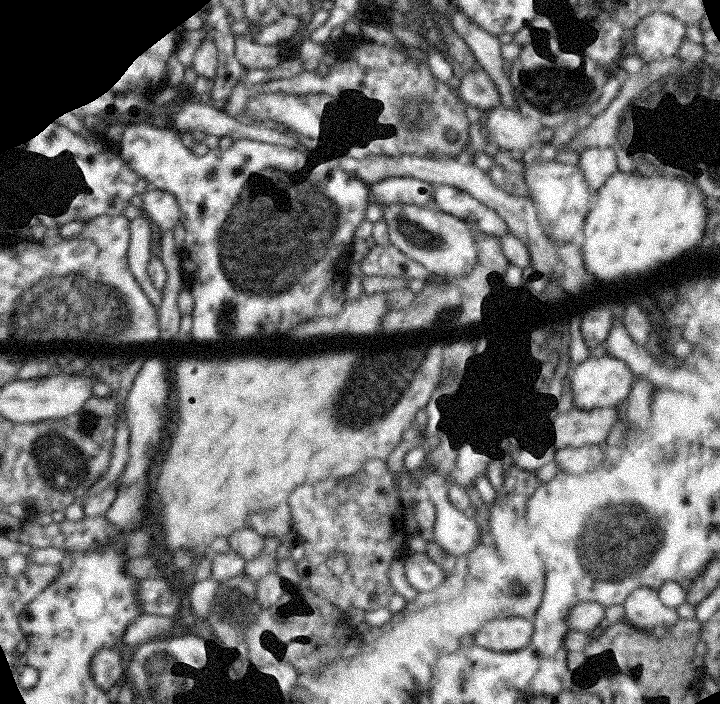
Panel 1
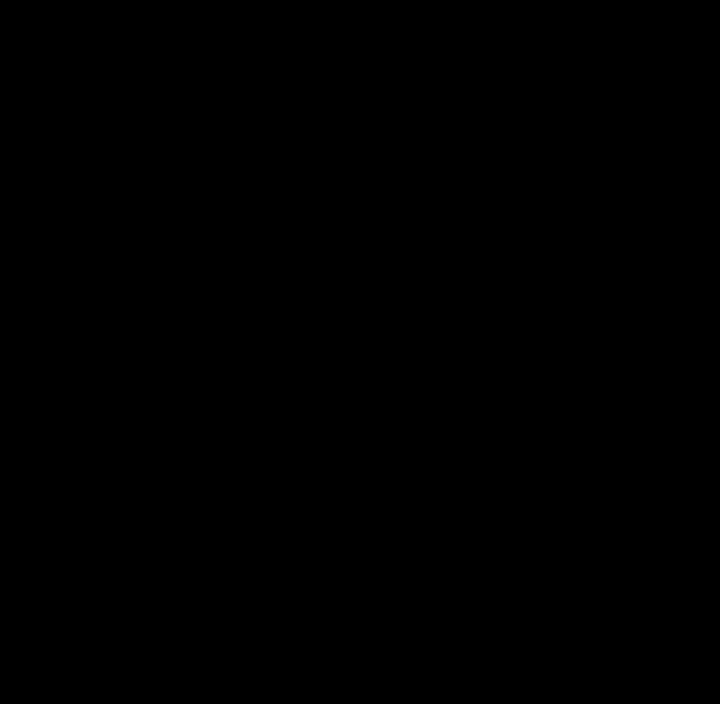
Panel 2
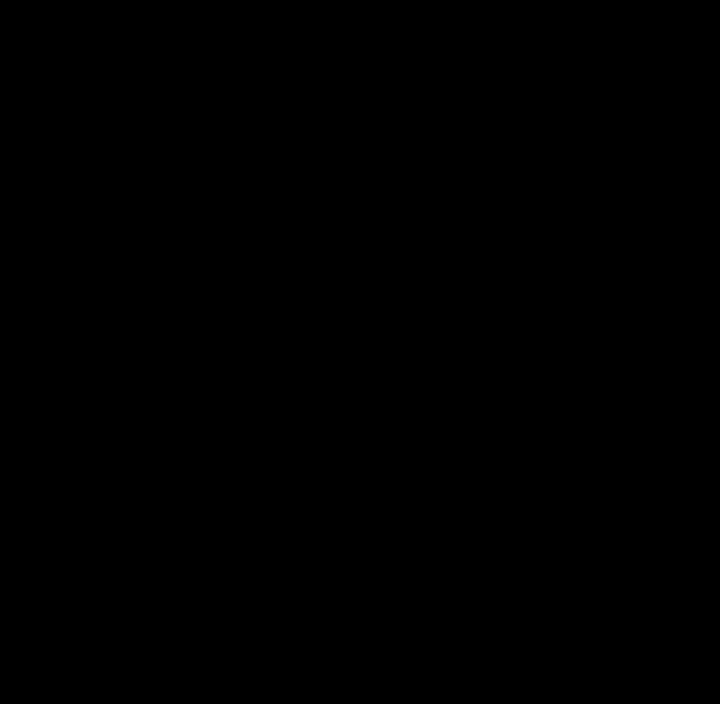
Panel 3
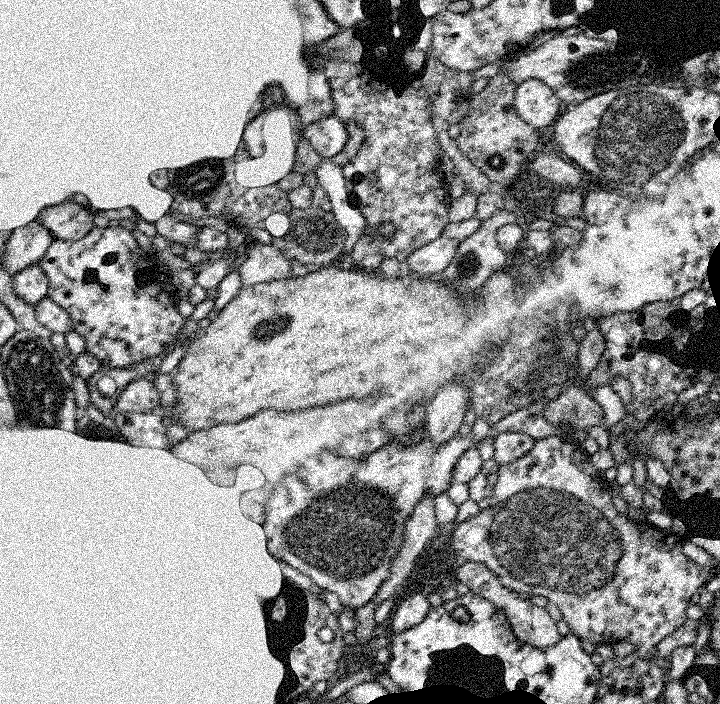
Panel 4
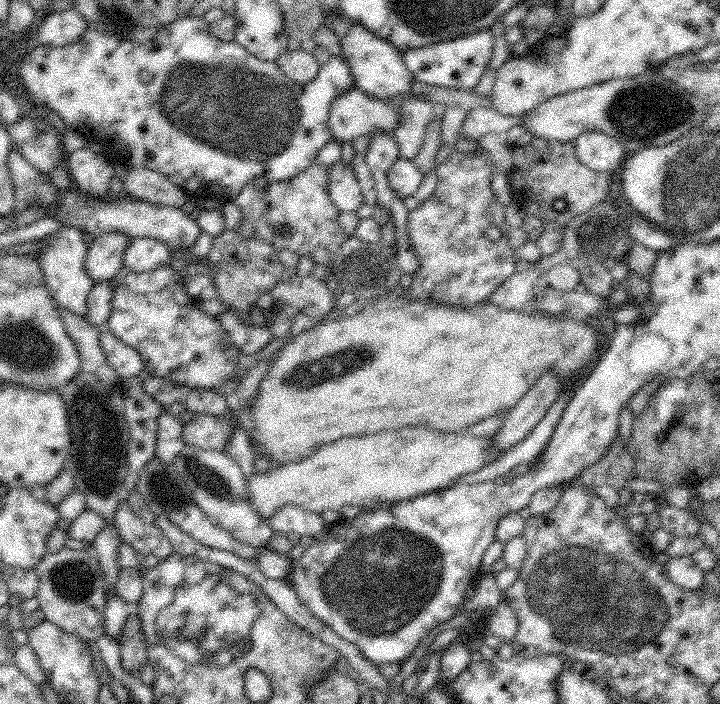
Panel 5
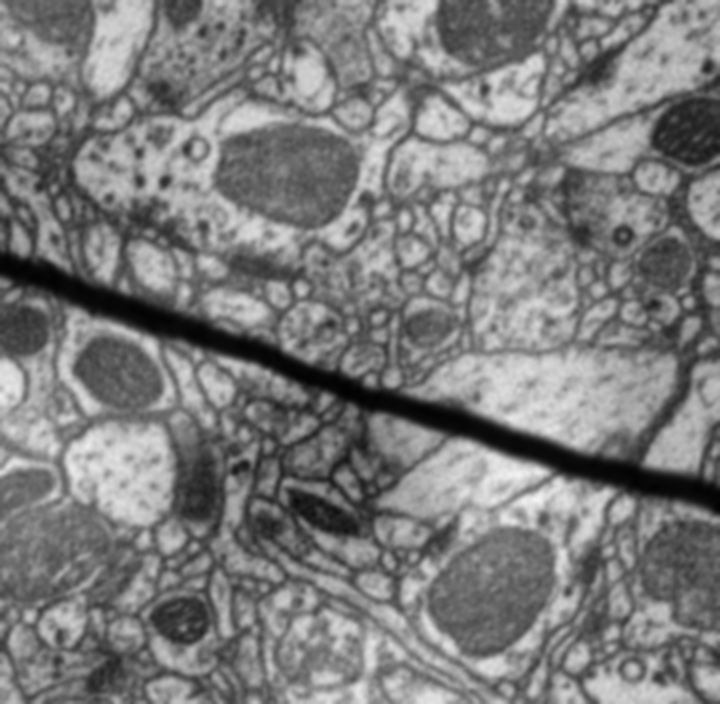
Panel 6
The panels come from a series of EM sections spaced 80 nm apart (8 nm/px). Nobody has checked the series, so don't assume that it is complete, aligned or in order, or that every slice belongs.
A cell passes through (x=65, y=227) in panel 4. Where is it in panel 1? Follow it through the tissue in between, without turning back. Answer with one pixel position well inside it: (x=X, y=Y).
(x=594, y=384)

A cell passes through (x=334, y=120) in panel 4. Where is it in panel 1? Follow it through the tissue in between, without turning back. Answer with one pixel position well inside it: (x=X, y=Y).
(x=422, y=574)

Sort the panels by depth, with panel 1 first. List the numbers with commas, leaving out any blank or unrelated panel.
1, 6, 5, 4

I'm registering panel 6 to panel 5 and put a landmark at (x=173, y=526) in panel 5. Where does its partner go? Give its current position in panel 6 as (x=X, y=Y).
(x=281, y=553)

